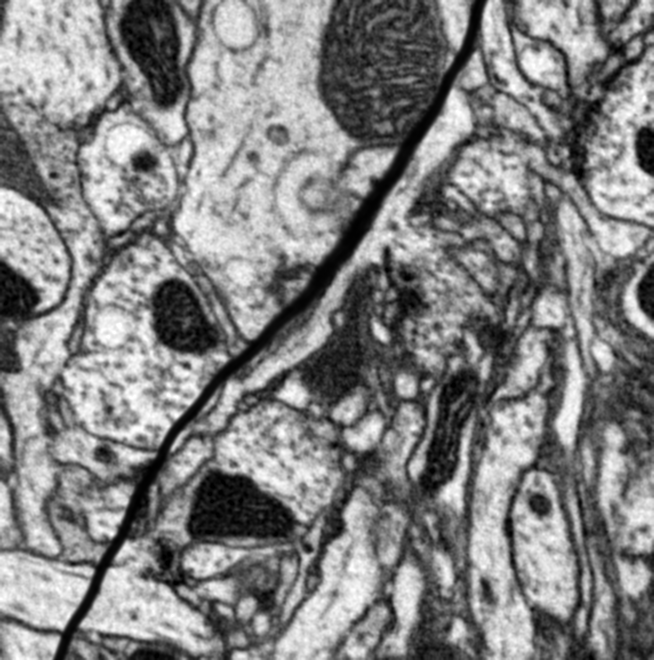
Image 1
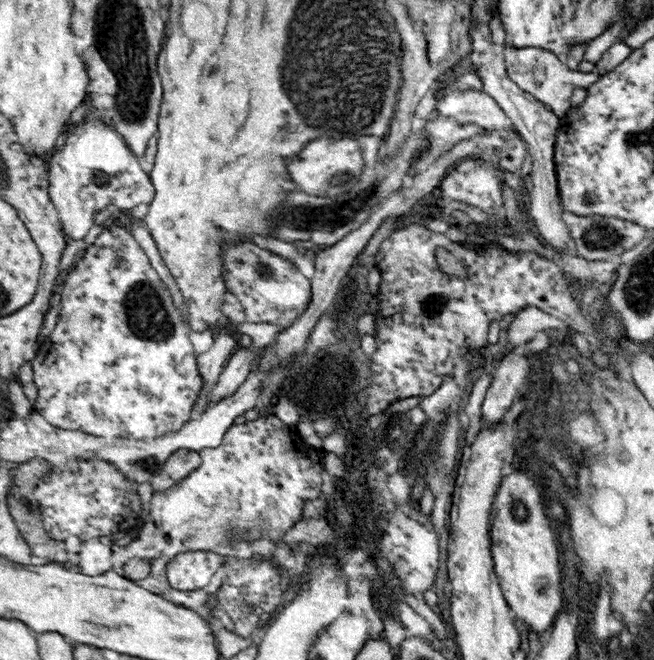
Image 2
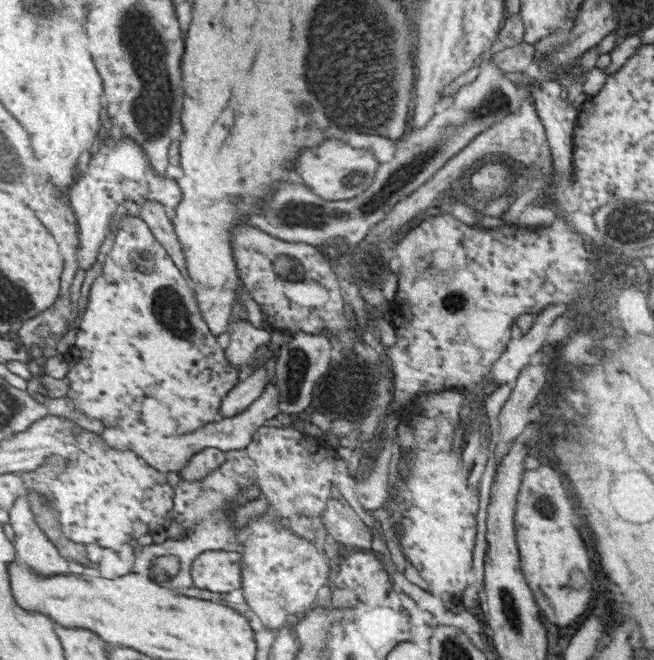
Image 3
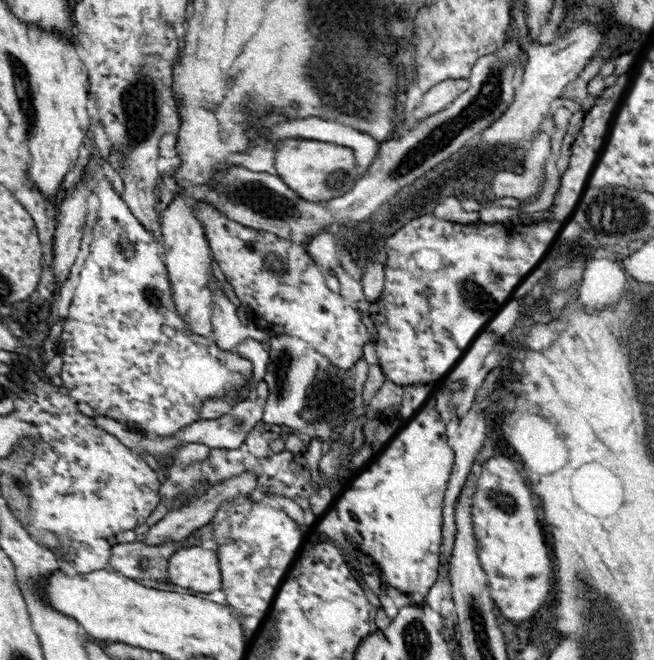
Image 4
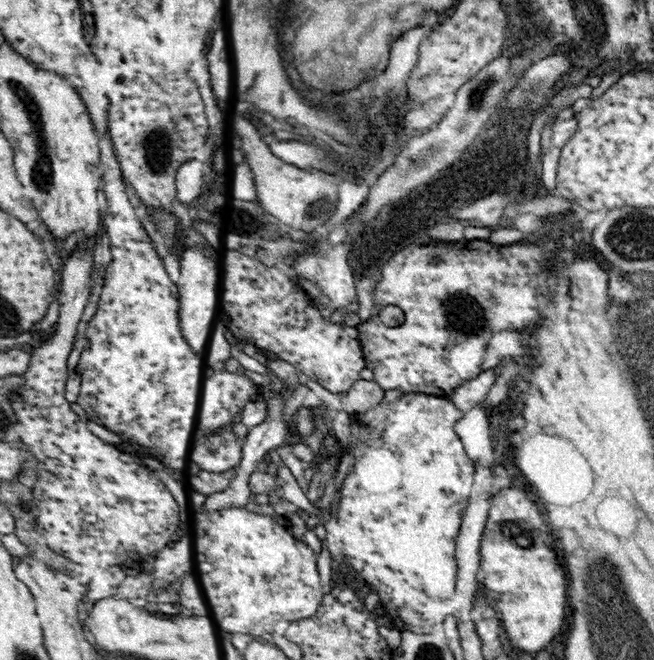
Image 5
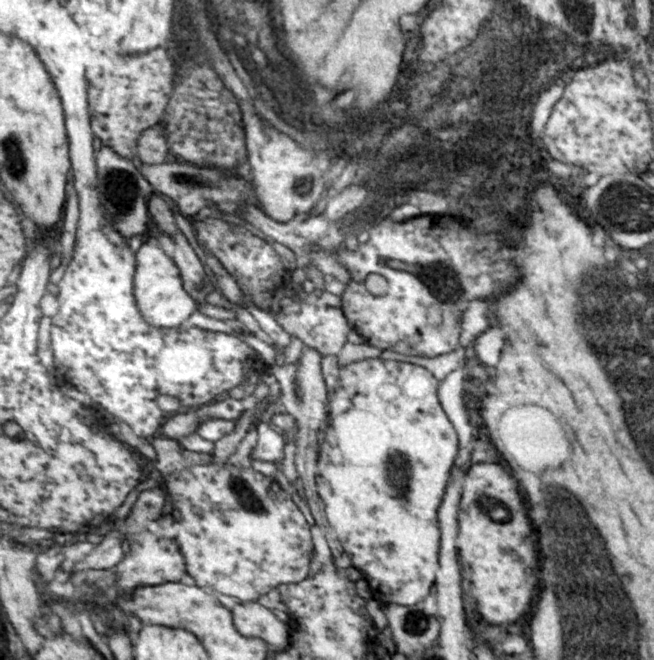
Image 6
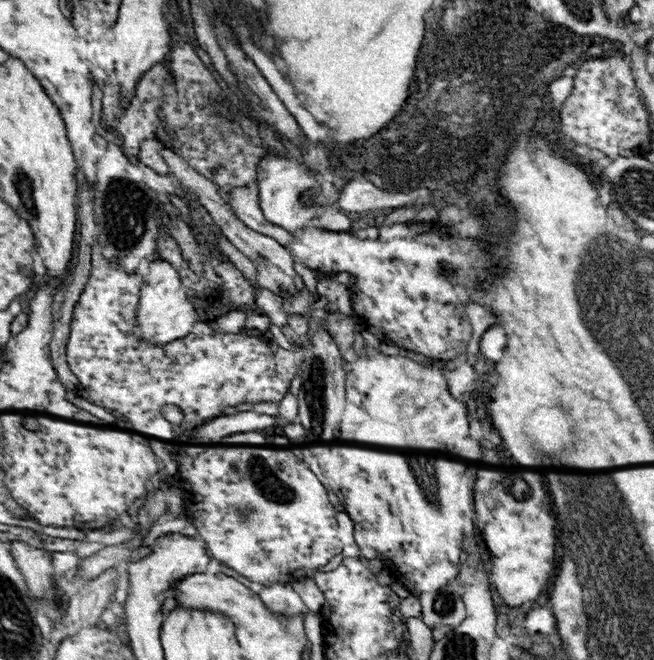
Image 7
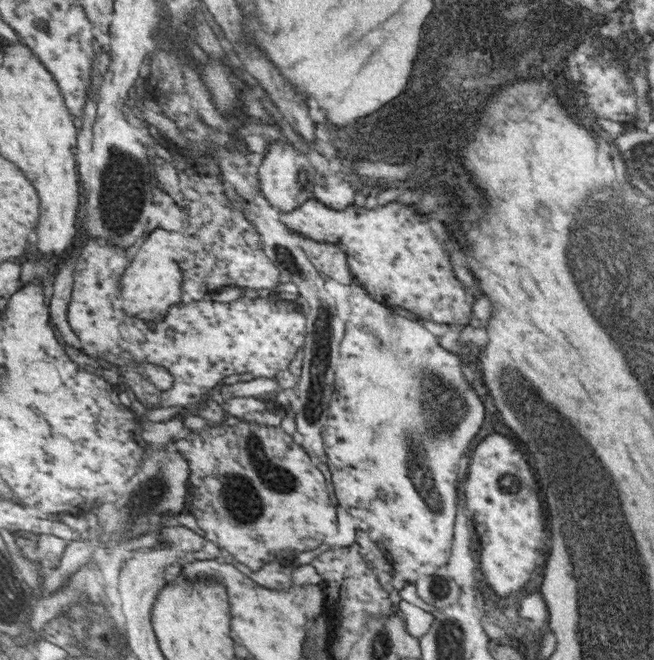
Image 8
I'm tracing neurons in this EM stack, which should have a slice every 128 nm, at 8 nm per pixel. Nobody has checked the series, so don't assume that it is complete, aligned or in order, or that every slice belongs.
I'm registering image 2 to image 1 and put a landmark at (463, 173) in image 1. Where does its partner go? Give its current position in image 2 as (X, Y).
(459, 185)

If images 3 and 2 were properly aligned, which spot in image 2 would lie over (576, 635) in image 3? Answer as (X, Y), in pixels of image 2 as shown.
(538, 640)

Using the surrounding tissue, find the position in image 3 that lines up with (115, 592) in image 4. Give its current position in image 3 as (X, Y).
(125, 594)

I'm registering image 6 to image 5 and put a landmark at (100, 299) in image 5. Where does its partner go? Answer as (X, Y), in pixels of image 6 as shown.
(74, 264)

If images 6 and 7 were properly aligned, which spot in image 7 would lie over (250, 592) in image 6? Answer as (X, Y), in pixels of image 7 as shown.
(282, 582)

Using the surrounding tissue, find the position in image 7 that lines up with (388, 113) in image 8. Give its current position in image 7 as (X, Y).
(381, 140)

